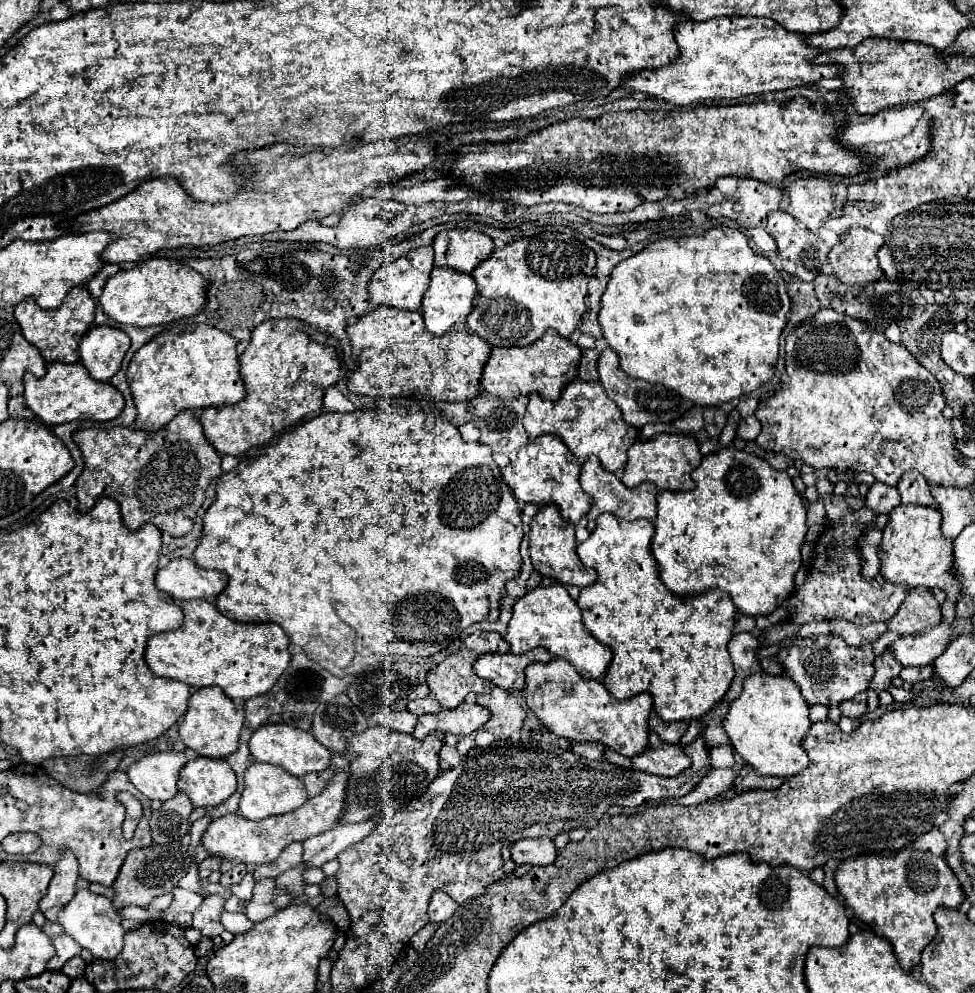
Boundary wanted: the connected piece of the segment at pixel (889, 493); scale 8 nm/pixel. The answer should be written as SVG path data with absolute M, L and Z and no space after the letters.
M874 483L866 495L866 507L880 513L892 511L892 507L900 505L900 493L896 487L888 487L886 483Z

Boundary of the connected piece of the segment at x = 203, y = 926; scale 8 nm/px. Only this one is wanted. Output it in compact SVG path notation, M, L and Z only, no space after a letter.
M208 895L208 897L204 897L202 905L194 913L192 927L198 929L206 937L220 935L224 931L224 927L220 923L220 913L224 911L224 901L226 899L220 897L220 895Z

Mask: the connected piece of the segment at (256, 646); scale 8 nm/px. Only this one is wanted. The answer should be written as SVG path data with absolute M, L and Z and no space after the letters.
M192 599L182 605L184 625L176 631L160 633L148 639L146 645L146 663L158 677L178 679L190 687L220 687L230 699L252 699L264 695L274 687L278 677L290 663L290 639L276 623L238 623L224 617L212 603L204 599Z

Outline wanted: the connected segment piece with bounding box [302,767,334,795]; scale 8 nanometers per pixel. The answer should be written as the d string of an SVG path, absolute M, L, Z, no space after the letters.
M328 767L326 771L320 771L320 773L308 773L302 777L306 789L308 789L308 795L320 795L320 791L328 785L328 779L334 775L334 769Z

